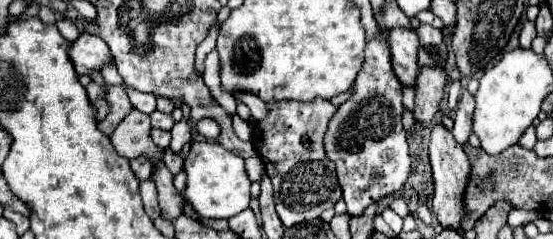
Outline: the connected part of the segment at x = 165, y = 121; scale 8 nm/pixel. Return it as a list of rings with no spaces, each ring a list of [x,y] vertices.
[[[154,112],[152,116],[152,126],[154,128],[160,128],[160,130],[172,130],[172,126],[174,126],[174,118],[170,116],[170,114],[162,114],[162,112]]]

